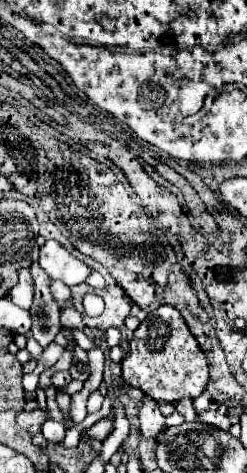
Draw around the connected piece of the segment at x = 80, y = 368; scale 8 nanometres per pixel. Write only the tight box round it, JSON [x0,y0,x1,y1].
[70,345,90,381]

